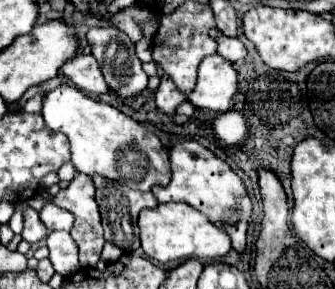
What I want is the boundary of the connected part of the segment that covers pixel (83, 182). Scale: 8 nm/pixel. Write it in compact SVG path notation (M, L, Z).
M76 174L68 188L60 190L56 196L50 196L46 190L40 192L44 202L54 202L60 208L70 208L76 216L72 238L80 248L80 264L84 268L94 268L100 260L104 236L100 224L98 204L94 200L94 186L92 180L84 174Z

